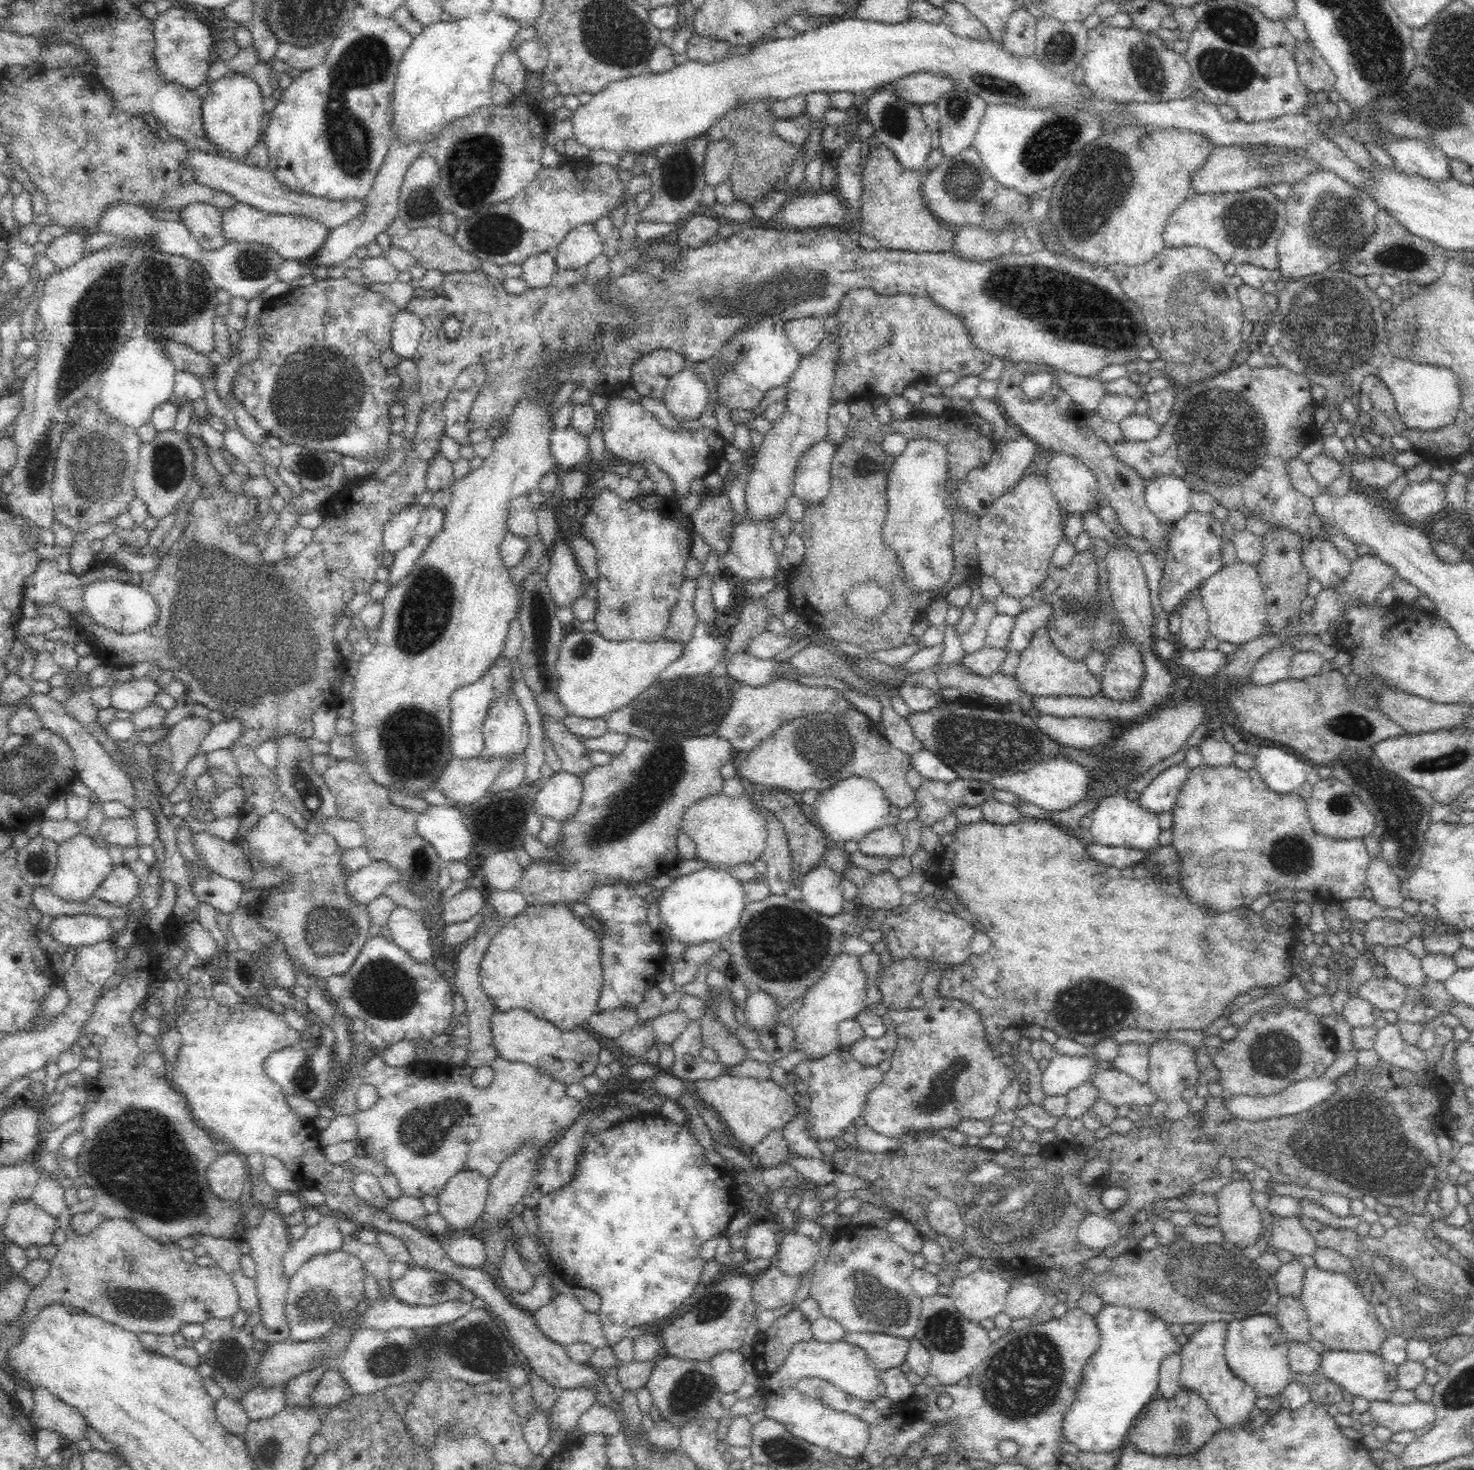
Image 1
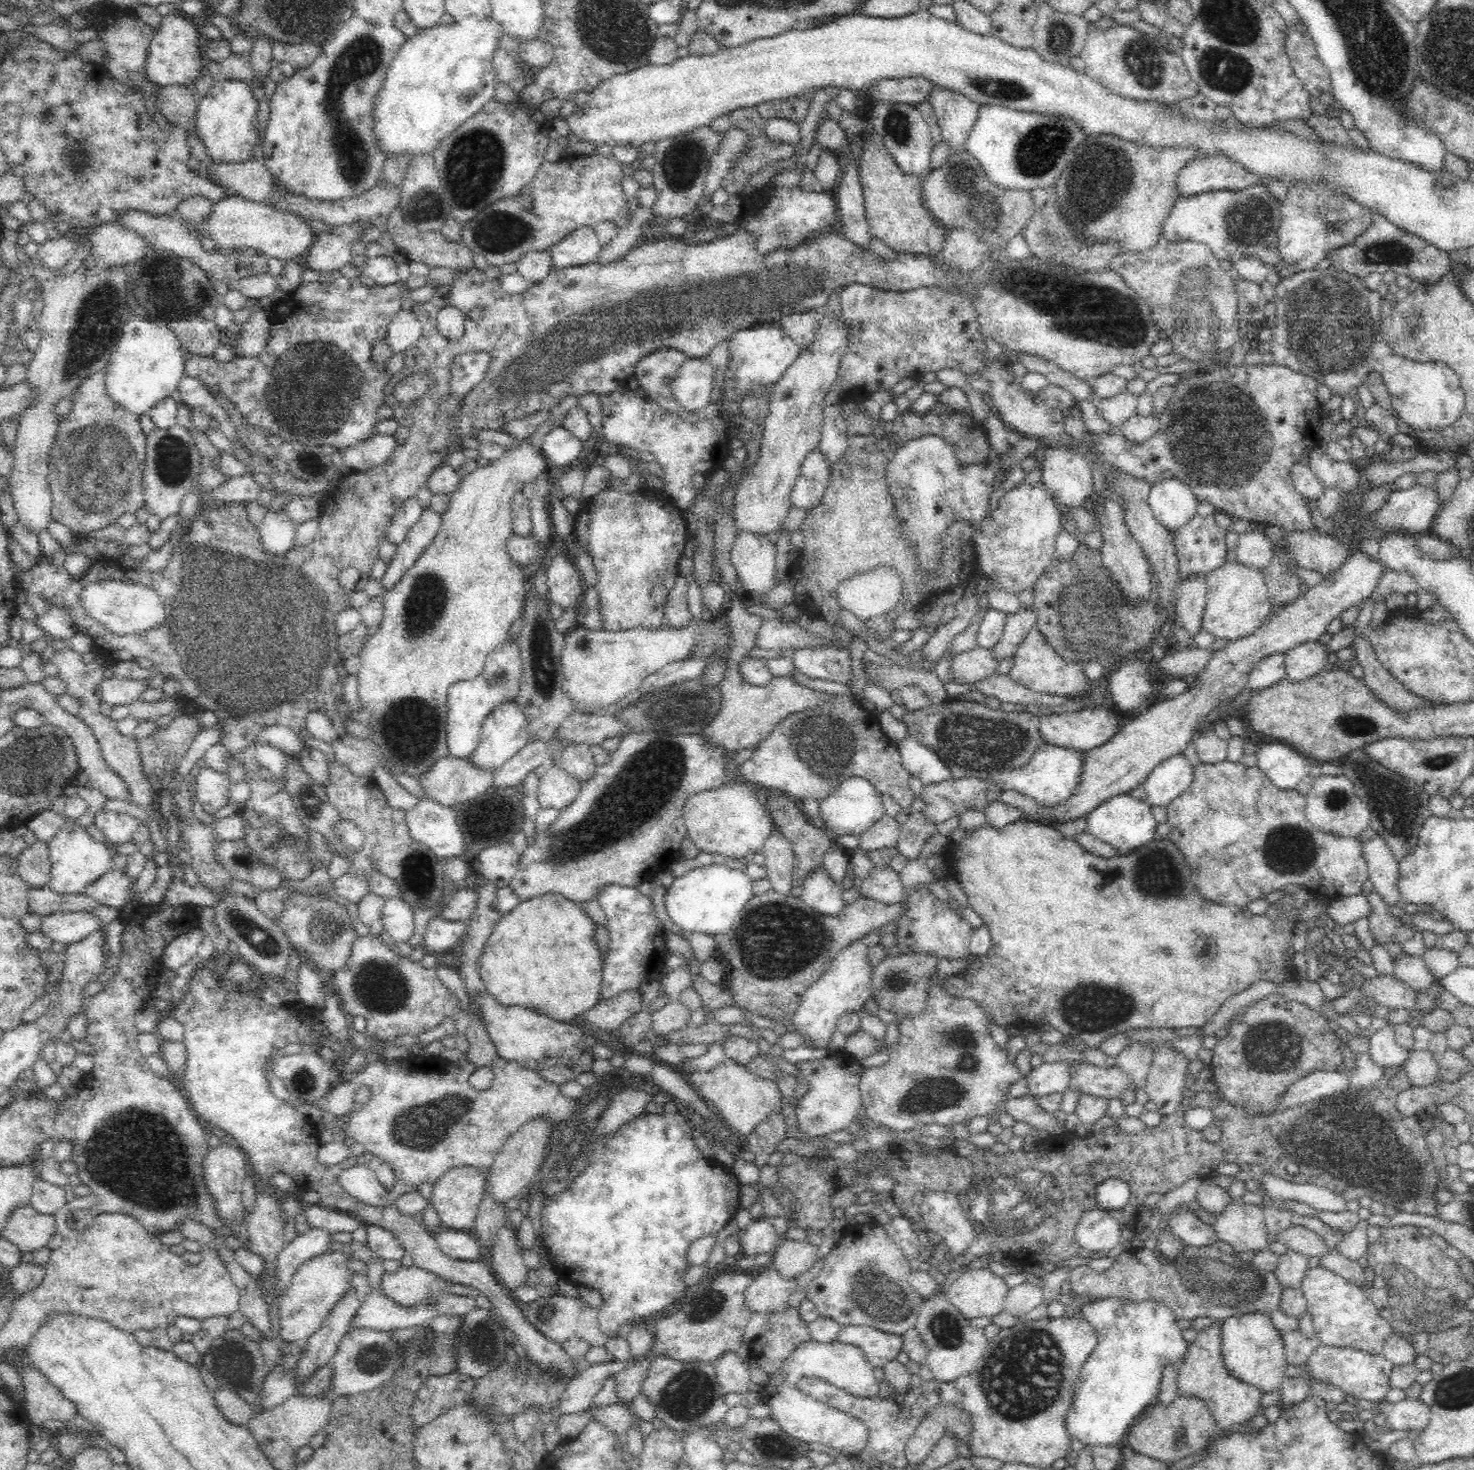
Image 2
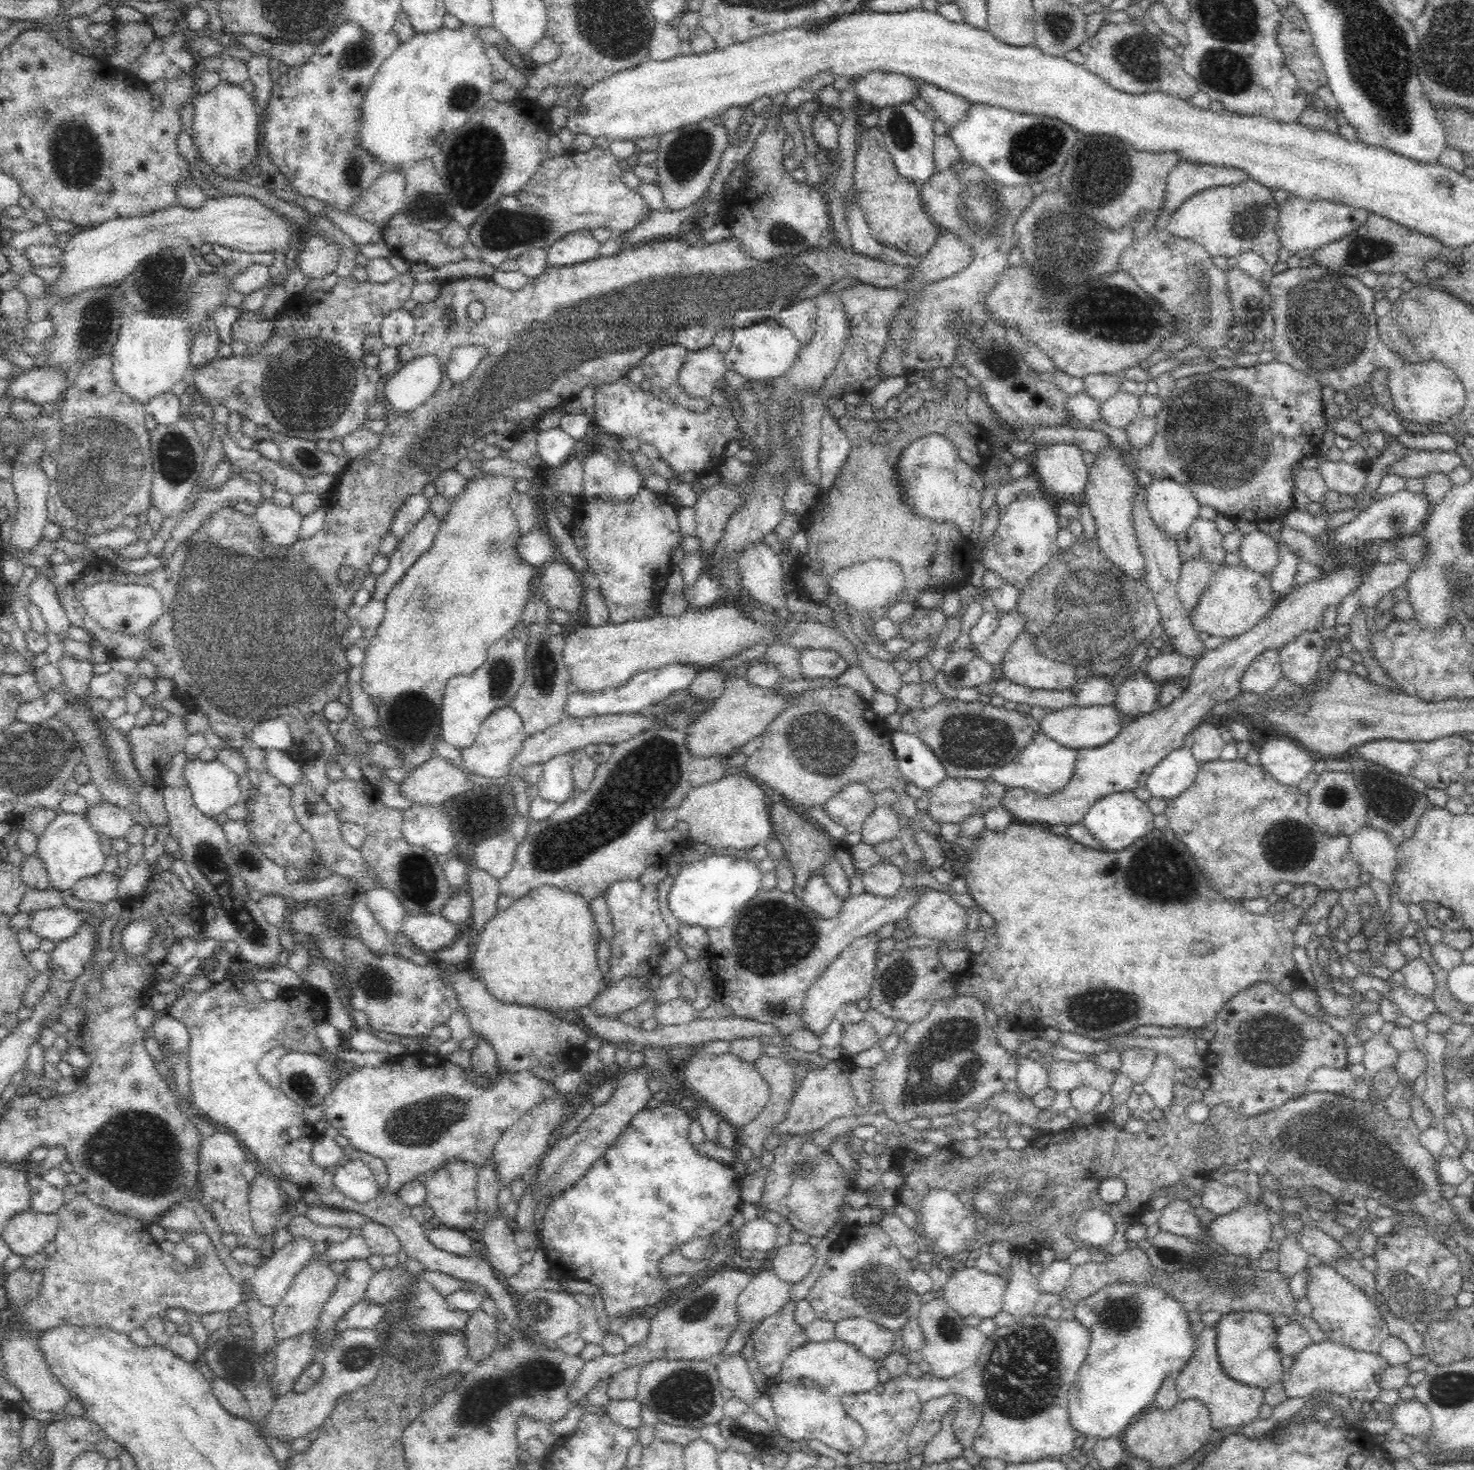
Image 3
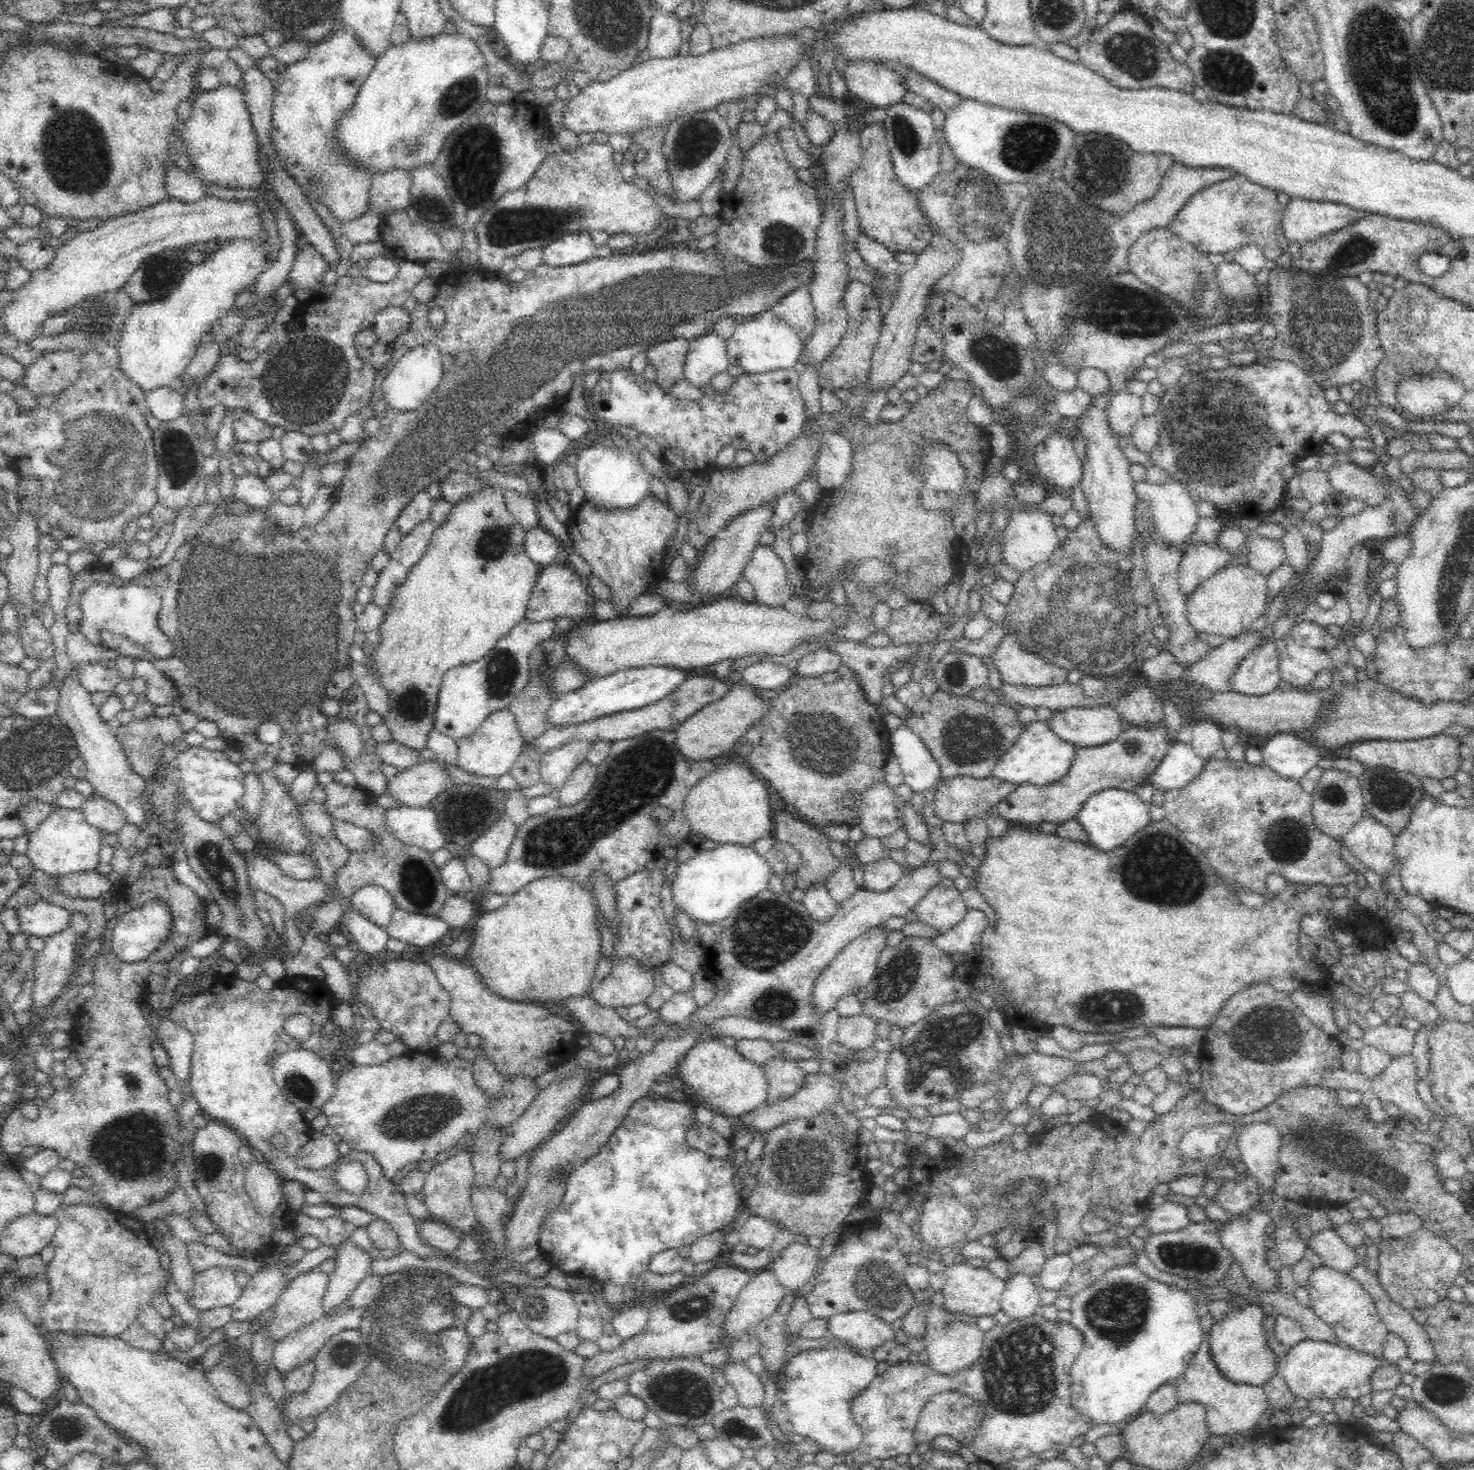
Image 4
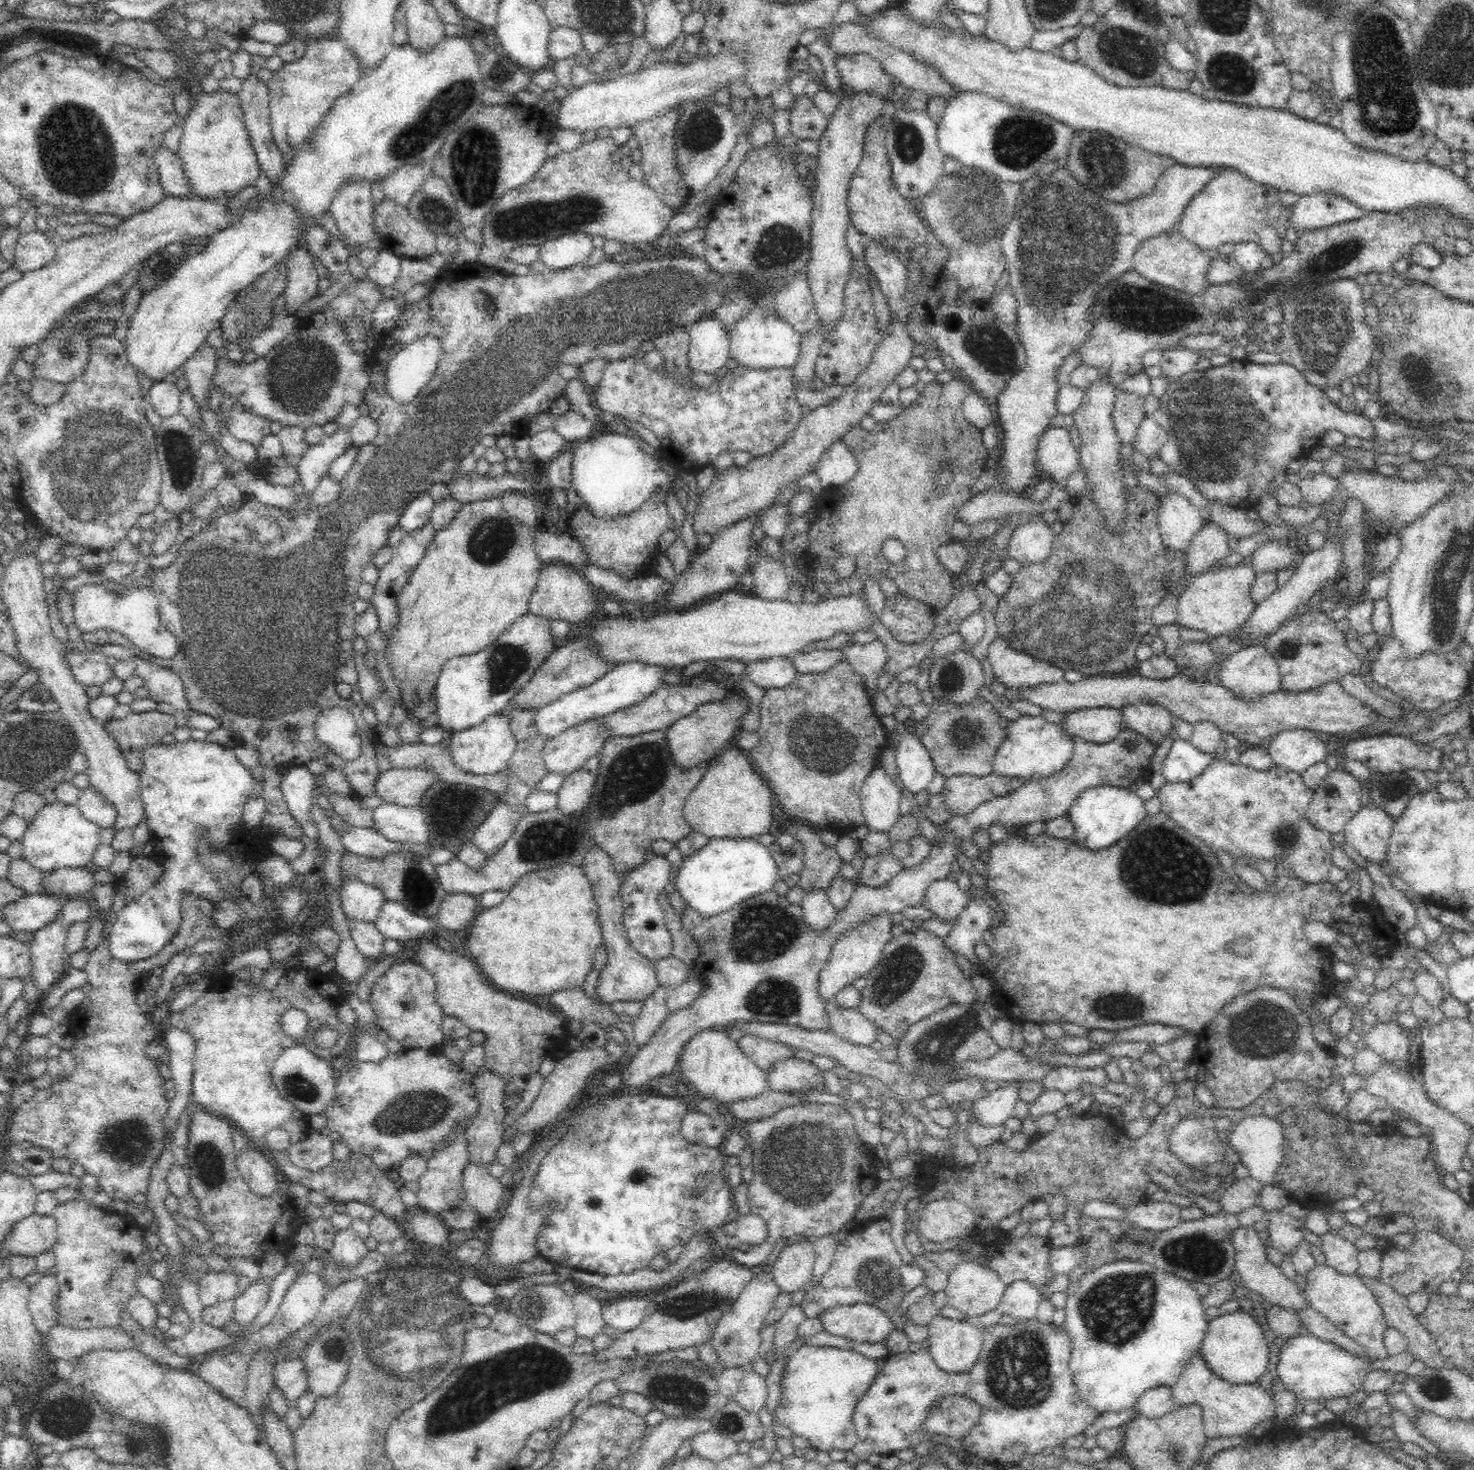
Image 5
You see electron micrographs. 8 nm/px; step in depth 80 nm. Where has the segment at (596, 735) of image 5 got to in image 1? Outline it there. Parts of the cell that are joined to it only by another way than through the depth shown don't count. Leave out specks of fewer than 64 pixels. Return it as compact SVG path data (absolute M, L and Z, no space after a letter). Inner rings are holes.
M562 770L543 778L544 786L536 794L534 810L540 823L552 819L562 826L571 821L580 810L583 784L576 777Z

